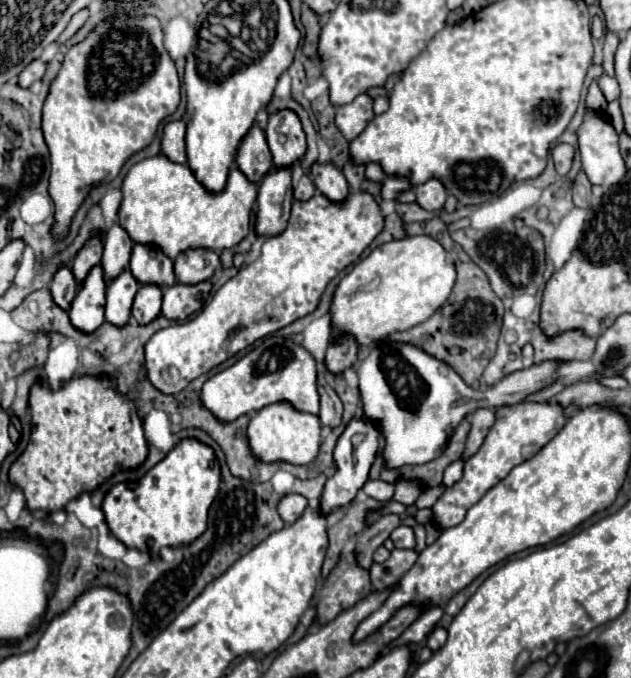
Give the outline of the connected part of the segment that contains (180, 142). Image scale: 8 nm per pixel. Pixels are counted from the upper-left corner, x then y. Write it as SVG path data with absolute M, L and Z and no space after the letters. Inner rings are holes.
M172 120L164 126L162 134L162 152L180 164L186 162L186 144L184 144L184 132L186 124L184 120Z

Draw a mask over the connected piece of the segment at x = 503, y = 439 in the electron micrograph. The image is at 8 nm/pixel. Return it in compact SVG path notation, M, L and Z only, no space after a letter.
M520 402L514 406L496 408L496 420L488 430L488 436L480 450L464 464L464 476L432 506L434 520L440 528L456 526L464 520L470 506L474 506L492 486L496 486L514 466L532 458L542 446L546 446L566 424L564 408L556 402Z

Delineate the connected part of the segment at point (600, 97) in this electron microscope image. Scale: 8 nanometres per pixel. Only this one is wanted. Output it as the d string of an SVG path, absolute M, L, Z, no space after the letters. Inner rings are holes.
M596 80L590 84L590 88L588 88L588 94L586 94L586 106L588 108L596 108L596 112L606 112L606 98L604 98L604 94L600 92L600 88L598 88L598 84L596 84Z

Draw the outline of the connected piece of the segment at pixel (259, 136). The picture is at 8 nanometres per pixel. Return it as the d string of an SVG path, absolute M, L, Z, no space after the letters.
M254 122L248 134L242 138L236 152L236 164L252 182L260 182L264 172L272 168L272 154L266 144L264 130L258 126L258 122Z

